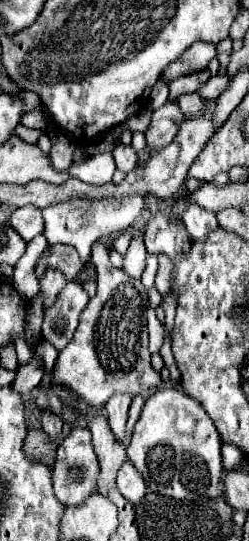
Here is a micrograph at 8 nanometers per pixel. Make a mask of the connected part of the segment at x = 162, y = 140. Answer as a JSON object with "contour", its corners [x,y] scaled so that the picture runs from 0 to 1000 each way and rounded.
{"contour":[[[671,187],[663,198],[639,198],[614,205],[606,227],[582,242],[582,261],[590,261],[590,279],[614,283],[631,275],[655,275],[695,261],[695,253],[719,242],[719,231],[743,224],[727,213],[711,190]]]}

